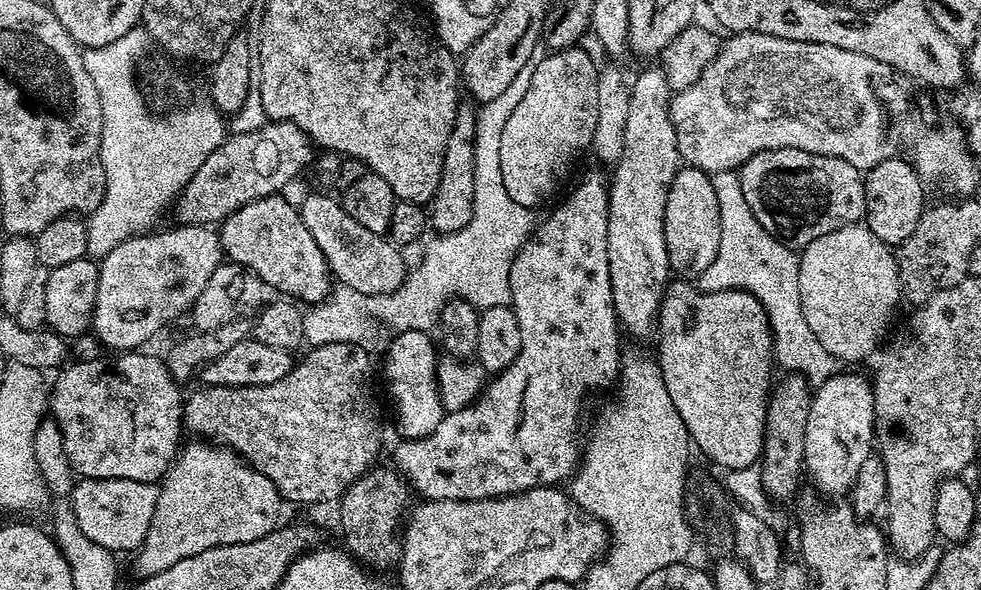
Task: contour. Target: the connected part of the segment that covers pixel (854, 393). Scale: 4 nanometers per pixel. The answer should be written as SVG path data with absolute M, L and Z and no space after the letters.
M837 371L826 382L822 382L812 392L812 404L809 406L809 418L806 420L805 456L803 467L812 475L812 480L828 496L838 498L842 492L847 493L858 469L866 458L873 455L876 419L874 418L874 394L872 380L859 376L856 372Z

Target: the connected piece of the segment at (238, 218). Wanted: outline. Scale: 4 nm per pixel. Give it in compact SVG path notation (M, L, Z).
M277 194L258 198L227 216L218 228L223 255L231 263L252 269L269 289L277 288L280 291L277 293L301 305L322 304L334 287L328 259L322 254L318 242L314 242L314 234L306 230L299 207L286 197Z

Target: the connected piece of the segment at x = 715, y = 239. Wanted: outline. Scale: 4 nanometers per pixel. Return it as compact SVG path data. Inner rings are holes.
M691 166L681 167L677 172L670 186L670 194L667 195L663 237L666 238L669 267L679 275L697 277L714 262L715 255L718 254L719 239L722 238L722 224L718 198L715 197L709 173Z

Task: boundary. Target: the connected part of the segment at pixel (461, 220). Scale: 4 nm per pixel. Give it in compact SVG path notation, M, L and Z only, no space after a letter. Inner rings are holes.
M468 102L461 103L456 110L454 126L446 144L446 154L442 160L442 178L438 178L438 190L430 201L430 224L440 234L462 230L470 222L476 209L474 202L474 158L478 155L476 148L476 112Z

